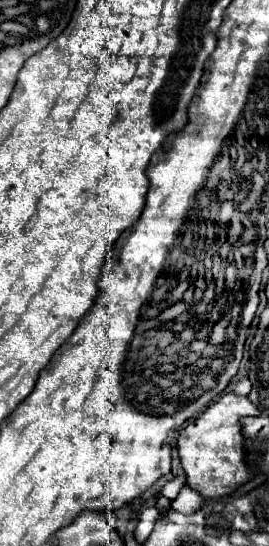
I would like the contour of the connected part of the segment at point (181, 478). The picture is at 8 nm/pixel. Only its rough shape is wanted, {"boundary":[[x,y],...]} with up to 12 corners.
{"boundary":[[186,474],[176,478],[164,484],[160,490],[166,498],[176,498],[180,488],[186,484]]}

